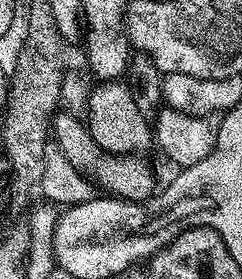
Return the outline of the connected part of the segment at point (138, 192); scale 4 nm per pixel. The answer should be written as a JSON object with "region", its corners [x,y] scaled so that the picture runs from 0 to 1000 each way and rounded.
{"region":[[[285,401],[236,405],[211,427],[211,477],[273,570],[289,573],[289,584],[314,595],[351,638],[393,656],[417,685],[517,713],[525,724],[591,728],[591,710],[612,710],[628,695],[628,609],[591,581],[599,570],[541,552],[438,548],[401,523],[388,498],[368,495],[360,448],[335,427],[326,437],[322,427],[331,423],[310,405]]]}

